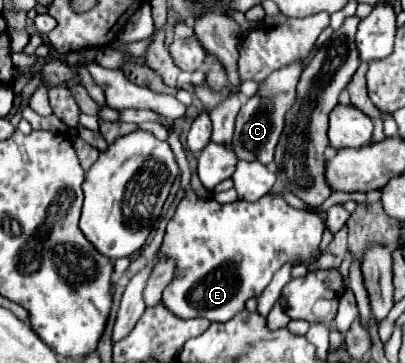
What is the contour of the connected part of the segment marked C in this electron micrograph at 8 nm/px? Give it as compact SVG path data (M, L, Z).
M304 61L292 65L288 63L288 67L280 67L278 71L272 71L272 75L268 75L268 79L264 79L258 85L256 95L242 105L236 117L236 131L232 137L232 149L238 155L238 159L244 161L256 159L264 165L268 165L274 159L274 147L284 129L288 107L292 107L292 103L296 101L296 85L302 71L304 71Z

